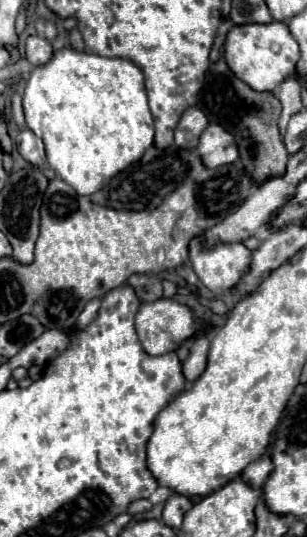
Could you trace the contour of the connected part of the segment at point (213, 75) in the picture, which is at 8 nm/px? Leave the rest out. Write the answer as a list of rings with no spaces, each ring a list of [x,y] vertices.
[[[221,57],[219,61],[209,65],[207,83],[199,93],[197,107],[205,111],[211,123],[221,123],[237,139],[237,147],[241,151],[241,163],[245,165],[245,171],[249,171],[249,177],[255,183],[261,183],[273,175],[283,175],[289,153],[277,129],[281,103],[273,93],[253,91],[247,83],[235,77],[235,73],[227,67],[225,59]]]

